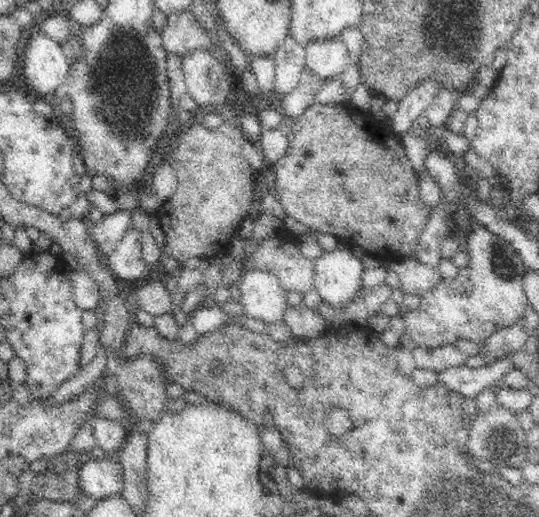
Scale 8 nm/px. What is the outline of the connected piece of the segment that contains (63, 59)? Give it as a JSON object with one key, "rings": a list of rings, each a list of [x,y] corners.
{"rings":[[[34,32],[20,57],[19,71],[26,94],[32,99],[53,95],[66,80],[70,59],[62,52],[61,43]]]}

